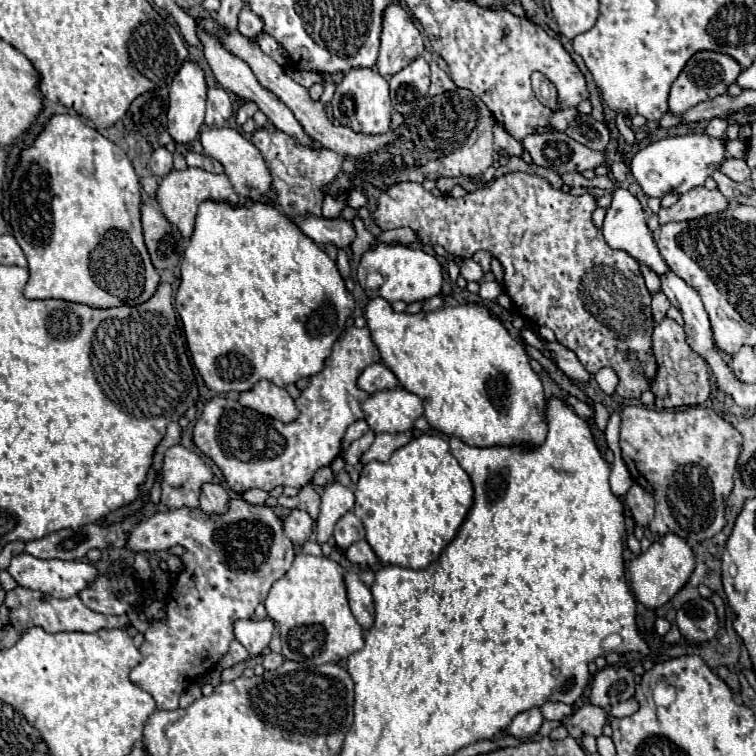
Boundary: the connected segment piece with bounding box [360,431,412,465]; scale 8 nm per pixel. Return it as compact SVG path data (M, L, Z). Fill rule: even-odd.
M406 431L406 433L396 433L396 435L388 435L388 433L380 433L376 435L374 443L370 445L370 449L362 455L362 465L366 465L368 461L388 461L388 457L404 447L408 441L412 439L412 431Z

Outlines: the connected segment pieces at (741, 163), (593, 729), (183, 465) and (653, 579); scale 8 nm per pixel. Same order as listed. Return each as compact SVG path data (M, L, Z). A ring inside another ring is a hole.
M728 157L724 159L724 165L720 165L720 171L728 175L732 181L740 181L740 183L748 183L748 177L750 177L750 169L744 159Z
M584 705L564 719L564 727L574 739L582 739L586 735L600 737L602 727L608 723L608 719L610 719L610 713L606 709L596 705Z
M174 445L164 453L160 503L168 509L198 507L200 487L212 481L212 469L190 449Z
M668 533L660 541L652 543L648 551L636 555L630 561L628 569L630 569L630 587L634 591L636 601L640 601L646 609L660 609L688 583L694 571L694 553L684 539Z

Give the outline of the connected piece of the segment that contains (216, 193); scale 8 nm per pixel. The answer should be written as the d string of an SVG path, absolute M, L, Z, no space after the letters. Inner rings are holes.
M188 167L186 171L172 169L158 187L158 203L160 203L166 219L178 227L178 231L182 233L184 239L192 237L196 209L202 201L228 201L230 205L240 205L240 197L234 193L232 183L228 181L226 175L214 175L204 169L196 169L196 167Z

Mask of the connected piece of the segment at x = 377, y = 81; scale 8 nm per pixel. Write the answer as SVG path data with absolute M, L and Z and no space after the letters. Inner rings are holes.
M352 69L344 75L344 81L336 87L334 99L330 101L334 109L334 117L354 133L364 135L380 135L390 129L390 91L384 77L372 69Z

